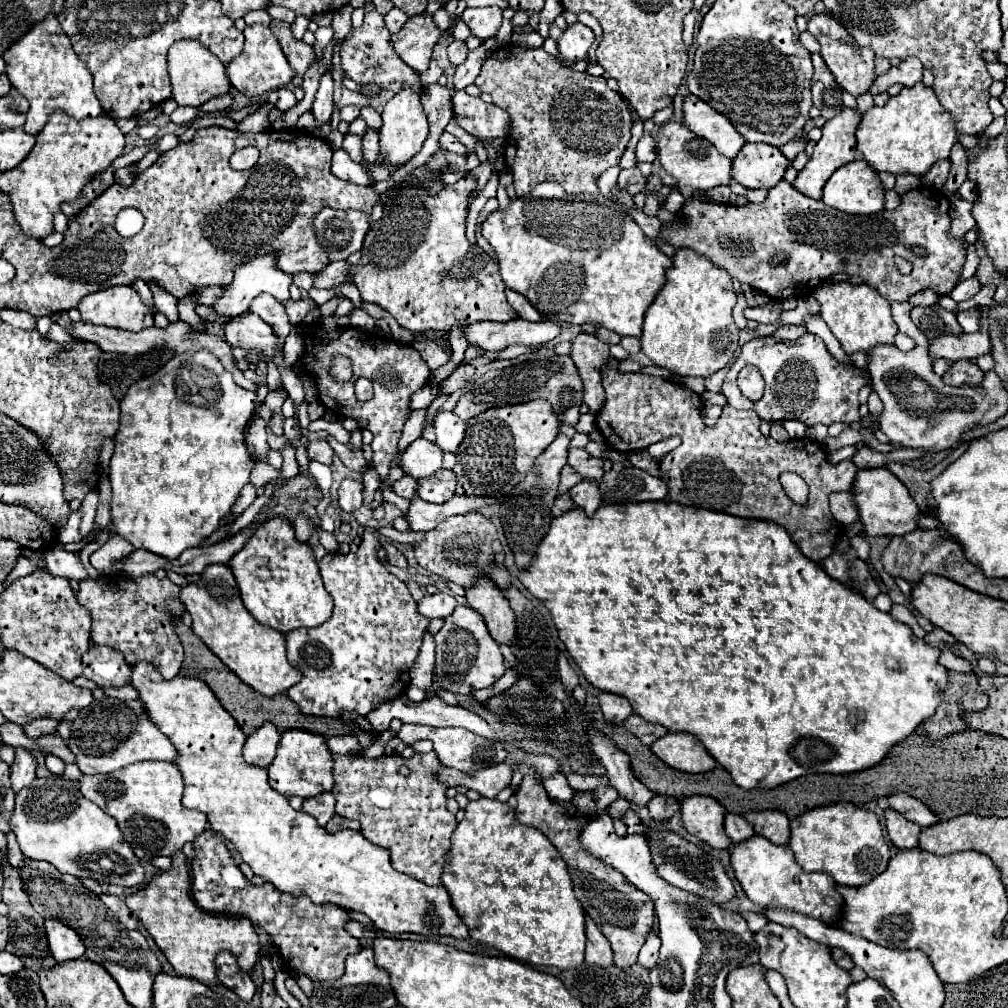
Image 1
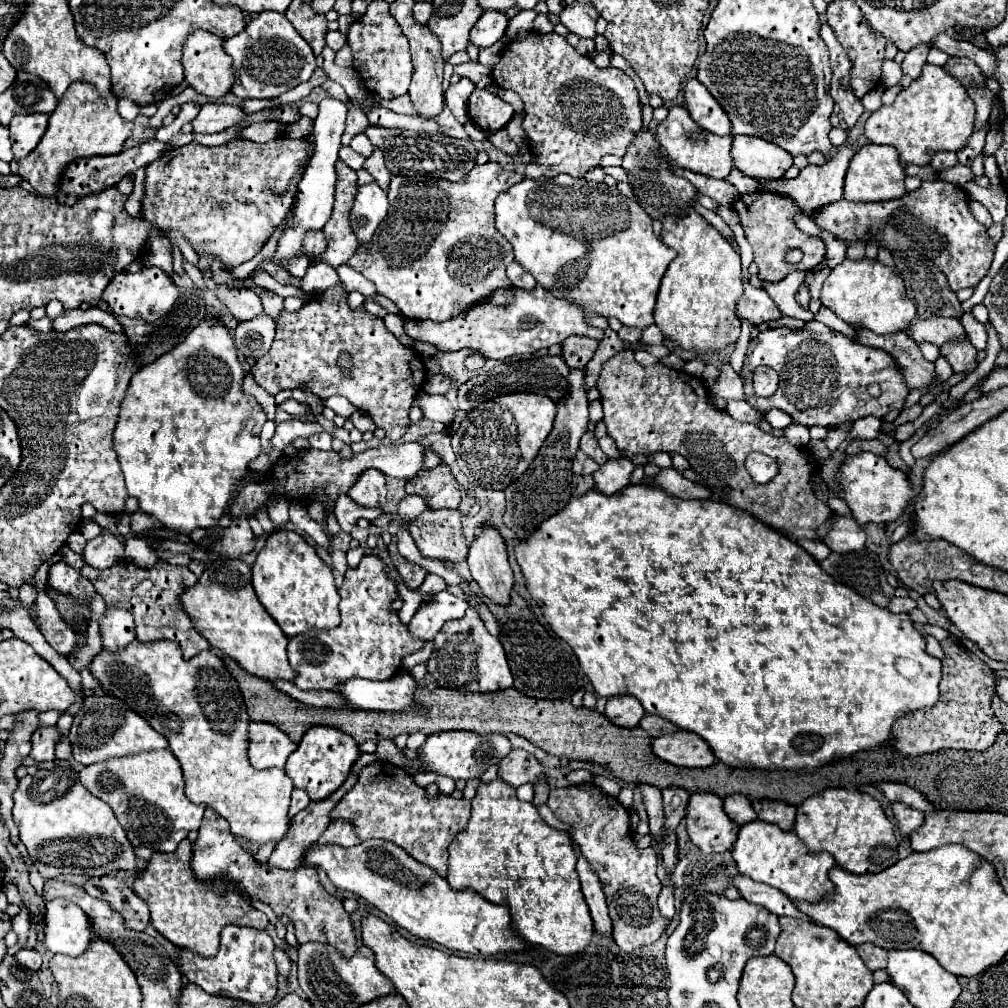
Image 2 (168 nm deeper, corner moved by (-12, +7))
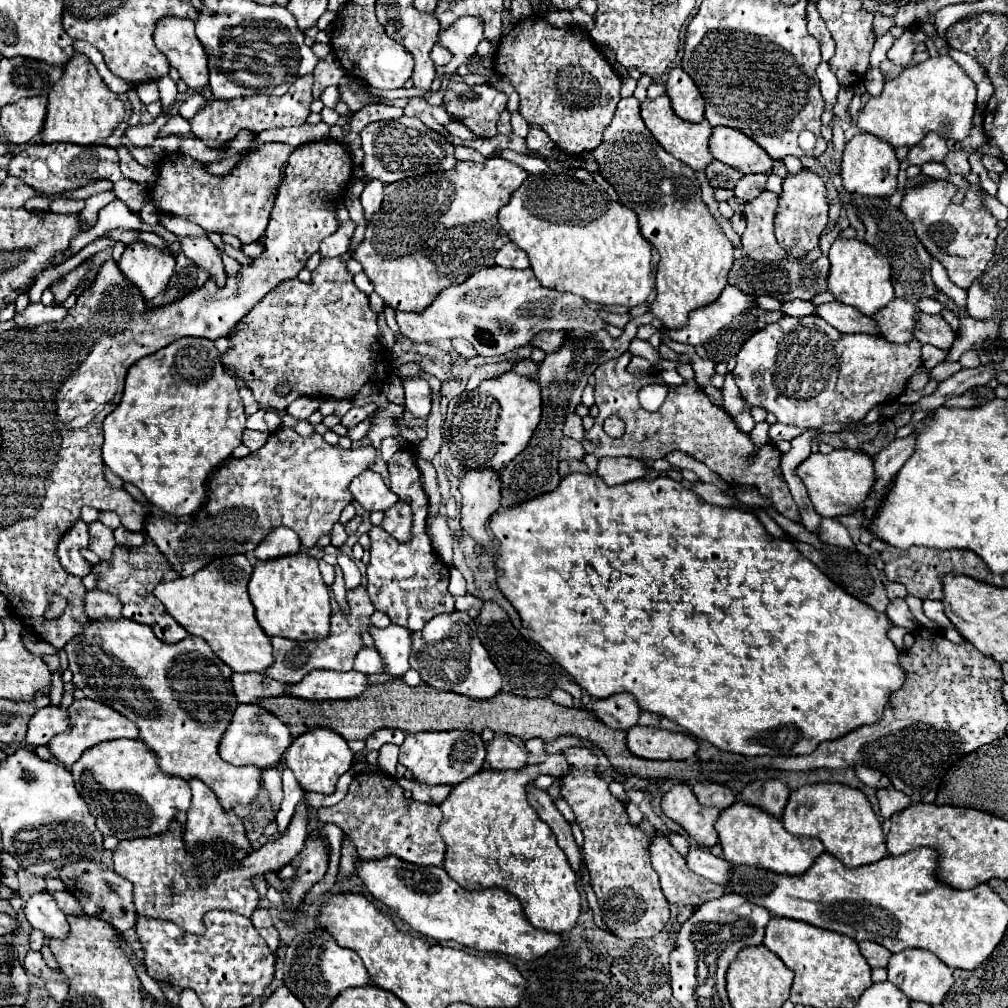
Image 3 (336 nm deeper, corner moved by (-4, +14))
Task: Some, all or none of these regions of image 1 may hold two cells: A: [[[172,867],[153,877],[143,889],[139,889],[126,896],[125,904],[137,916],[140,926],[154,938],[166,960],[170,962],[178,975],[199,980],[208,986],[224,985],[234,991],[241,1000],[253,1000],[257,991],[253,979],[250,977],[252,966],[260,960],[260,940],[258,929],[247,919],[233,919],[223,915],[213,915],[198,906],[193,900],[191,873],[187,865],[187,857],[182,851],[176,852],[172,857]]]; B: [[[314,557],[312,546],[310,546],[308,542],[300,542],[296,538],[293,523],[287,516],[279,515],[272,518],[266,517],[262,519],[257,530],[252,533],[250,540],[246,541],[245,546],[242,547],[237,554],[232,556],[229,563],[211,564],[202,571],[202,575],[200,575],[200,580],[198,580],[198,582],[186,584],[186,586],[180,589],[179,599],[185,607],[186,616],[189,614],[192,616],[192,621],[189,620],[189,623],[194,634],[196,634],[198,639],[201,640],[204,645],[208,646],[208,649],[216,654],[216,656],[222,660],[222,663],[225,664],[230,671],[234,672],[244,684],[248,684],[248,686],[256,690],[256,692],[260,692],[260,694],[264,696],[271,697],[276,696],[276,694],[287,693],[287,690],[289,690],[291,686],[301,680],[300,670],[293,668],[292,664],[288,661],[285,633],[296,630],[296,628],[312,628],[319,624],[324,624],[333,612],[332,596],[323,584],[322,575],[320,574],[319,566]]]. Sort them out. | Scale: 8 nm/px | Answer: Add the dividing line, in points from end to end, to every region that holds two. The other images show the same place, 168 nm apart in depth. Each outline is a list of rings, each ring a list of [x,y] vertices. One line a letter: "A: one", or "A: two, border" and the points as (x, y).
A: two, border (249, 973), (241, 971), (234, 958), (223, 950), (216, 957), (216, 976), (221, 983)
B: two, border (229, 563), (229, 570), (239, 590), (239, 595), (245, 609), (264, 625), (284, 633)

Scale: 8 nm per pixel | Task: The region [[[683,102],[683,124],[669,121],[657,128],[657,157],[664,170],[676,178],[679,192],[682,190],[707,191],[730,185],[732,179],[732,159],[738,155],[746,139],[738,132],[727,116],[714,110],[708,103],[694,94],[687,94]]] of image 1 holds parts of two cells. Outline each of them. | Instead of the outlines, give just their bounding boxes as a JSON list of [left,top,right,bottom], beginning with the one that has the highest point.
[[683,94,747,159],[657,121,732,192]]

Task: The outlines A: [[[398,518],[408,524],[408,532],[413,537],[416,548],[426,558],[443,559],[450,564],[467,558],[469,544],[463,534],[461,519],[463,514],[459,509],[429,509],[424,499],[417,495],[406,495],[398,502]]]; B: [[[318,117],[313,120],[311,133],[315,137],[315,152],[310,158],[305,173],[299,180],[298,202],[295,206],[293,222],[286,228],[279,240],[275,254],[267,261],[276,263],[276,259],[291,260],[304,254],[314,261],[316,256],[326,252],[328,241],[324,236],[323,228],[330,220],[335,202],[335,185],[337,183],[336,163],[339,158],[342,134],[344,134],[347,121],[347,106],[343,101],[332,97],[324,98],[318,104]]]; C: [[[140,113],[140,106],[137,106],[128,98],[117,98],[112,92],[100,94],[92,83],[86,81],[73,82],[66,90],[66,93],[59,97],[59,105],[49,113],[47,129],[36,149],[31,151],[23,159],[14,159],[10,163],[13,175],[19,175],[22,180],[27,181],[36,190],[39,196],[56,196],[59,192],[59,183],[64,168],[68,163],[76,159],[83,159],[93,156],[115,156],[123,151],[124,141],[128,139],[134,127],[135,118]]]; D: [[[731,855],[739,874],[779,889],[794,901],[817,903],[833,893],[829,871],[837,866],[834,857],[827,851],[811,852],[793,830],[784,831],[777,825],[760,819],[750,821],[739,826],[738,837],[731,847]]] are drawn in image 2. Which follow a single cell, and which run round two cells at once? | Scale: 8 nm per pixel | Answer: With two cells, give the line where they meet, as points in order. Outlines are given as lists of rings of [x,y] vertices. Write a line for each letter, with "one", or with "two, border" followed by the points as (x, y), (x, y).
A: two, border (428, 508), (422, 510), (407, 522)
B: two, border (322, 230), (310, 229), (303, 236), (300, 246), (301, 253)
C: two, border (119, 98), (116, 105), (117, 112), (124, 118), (132, 121)
D: one

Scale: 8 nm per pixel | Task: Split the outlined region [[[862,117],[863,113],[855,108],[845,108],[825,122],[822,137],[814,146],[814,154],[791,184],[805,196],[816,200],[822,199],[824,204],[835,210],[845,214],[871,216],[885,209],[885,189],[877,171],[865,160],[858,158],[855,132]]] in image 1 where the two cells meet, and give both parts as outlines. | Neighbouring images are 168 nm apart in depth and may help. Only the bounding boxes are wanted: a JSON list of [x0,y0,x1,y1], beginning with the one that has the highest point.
[[791,108,863,200],[822,158,885,216]]

